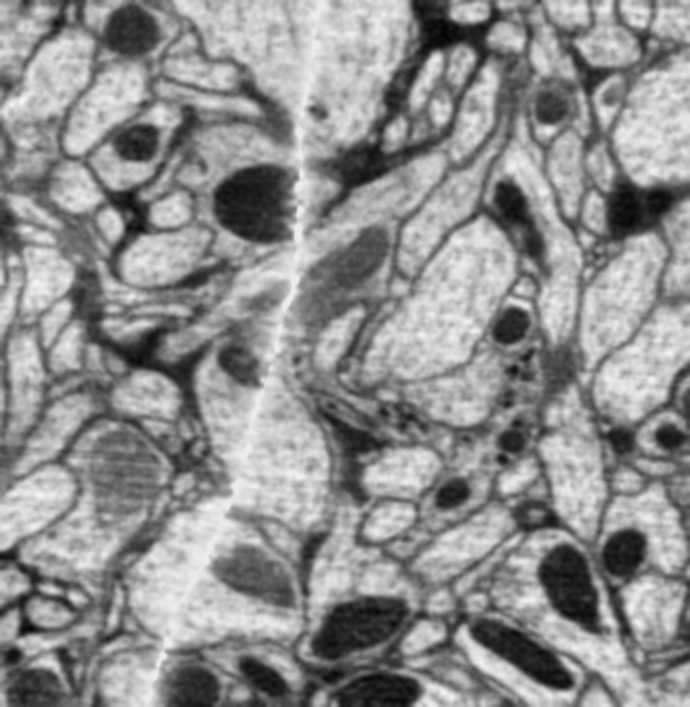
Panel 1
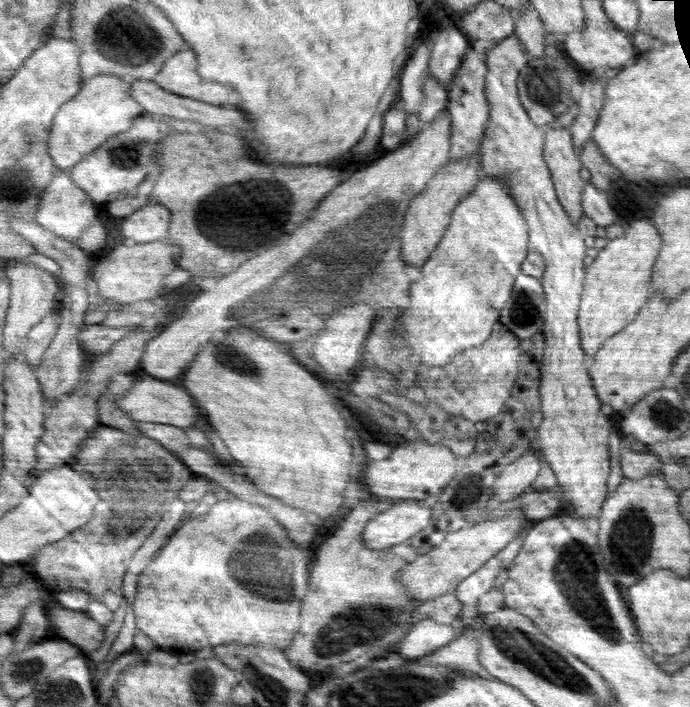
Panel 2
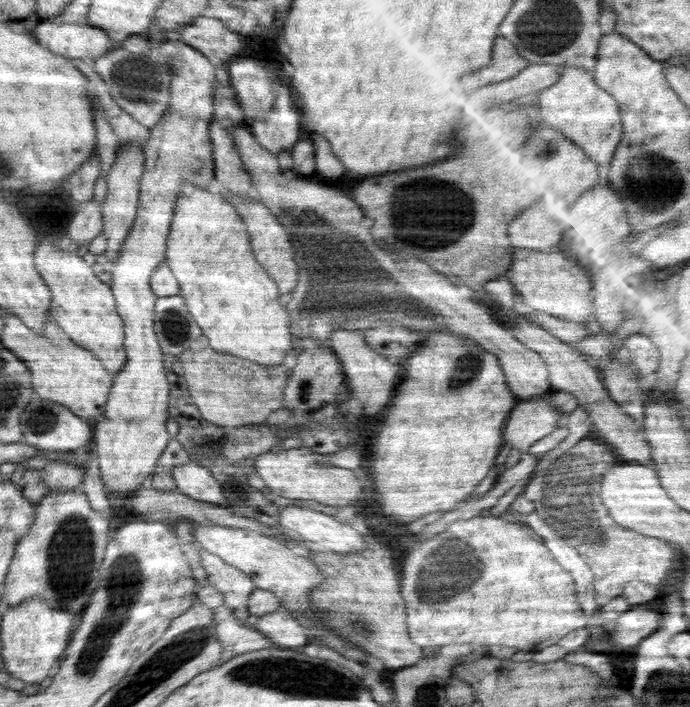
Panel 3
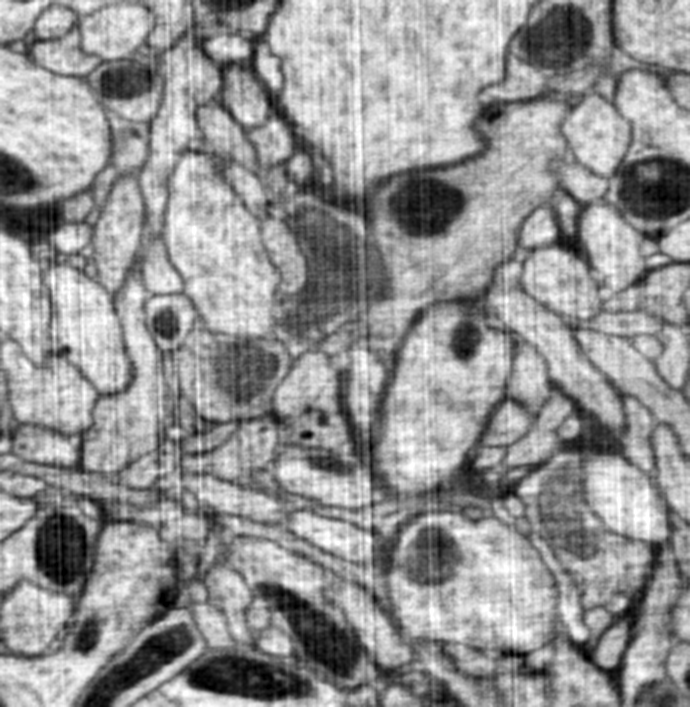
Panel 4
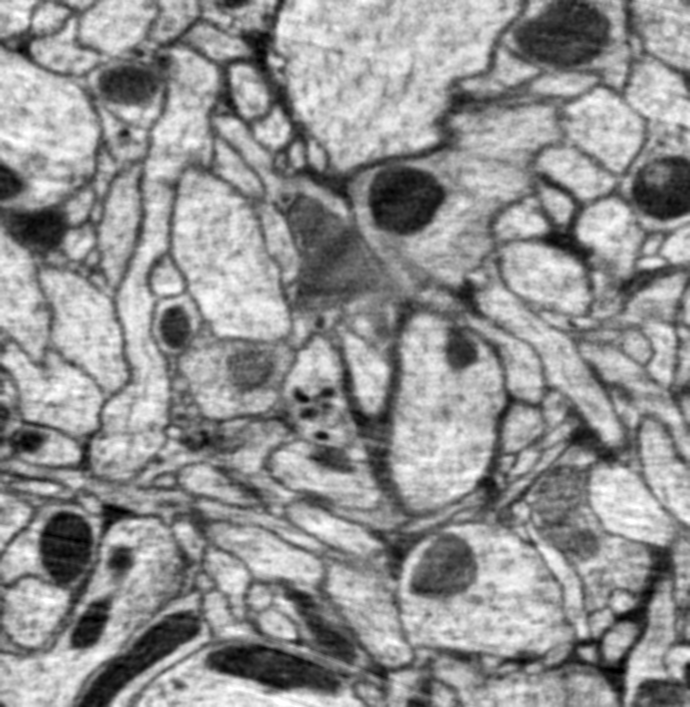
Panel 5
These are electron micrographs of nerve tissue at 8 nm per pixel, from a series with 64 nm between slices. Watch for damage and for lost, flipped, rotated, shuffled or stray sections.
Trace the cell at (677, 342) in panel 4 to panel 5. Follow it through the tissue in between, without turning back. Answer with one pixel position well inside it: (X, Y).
(662, 366)

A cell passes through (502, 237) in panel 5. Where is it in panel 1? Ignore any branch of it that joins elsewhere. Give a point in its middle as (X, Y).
(175, 210)

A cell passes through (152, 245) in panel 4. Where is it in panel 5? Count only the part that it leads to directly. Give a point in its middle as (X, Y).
(166, 281)

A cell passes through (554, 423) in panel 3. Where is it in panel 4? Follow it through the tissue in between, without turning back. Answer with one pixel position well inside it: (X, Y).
(510, 421)

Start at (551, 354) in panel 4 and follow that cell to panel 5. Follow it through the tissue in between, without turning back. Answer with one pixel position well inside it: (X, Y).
(563, 368)

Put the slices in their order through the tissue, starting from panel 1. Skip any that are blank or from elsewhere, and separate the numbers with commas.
1, 2, 3, 5, 4

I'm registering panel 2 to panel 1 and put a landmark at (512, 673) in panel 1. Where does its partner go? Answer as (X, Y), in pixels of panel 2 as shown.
(522, 674)

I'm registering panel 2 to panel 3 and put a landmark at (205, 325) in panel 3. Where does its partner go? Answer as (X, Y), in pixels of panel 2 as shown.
(497, 307)

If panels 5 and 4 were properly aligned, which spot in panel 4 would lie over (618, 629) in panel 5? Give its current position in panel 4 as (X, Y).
(616, 627)

